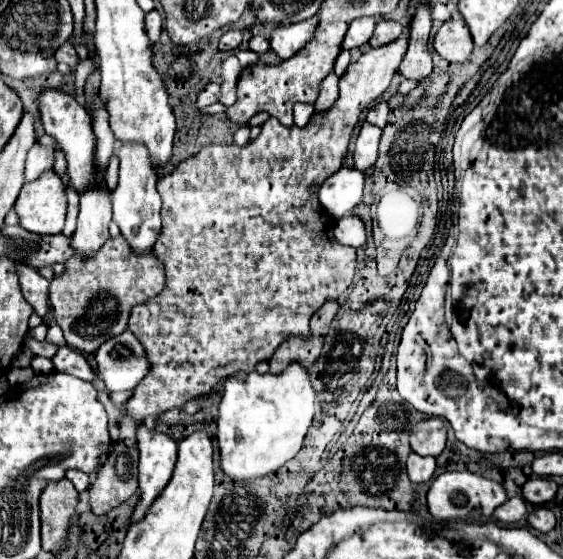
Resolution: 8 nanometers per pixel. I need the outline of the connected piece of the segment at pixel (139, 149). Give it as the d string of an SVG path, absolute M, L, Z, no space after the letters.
M122 144L118 150L120 158L120 180L116 190L112 192L114 204L114 222L120 226L122 234L130 242L134 252L146 252L154 246L160 232L160 194L156 190L158 172L150 162L150 154L146 154L144 146L138 144Z

